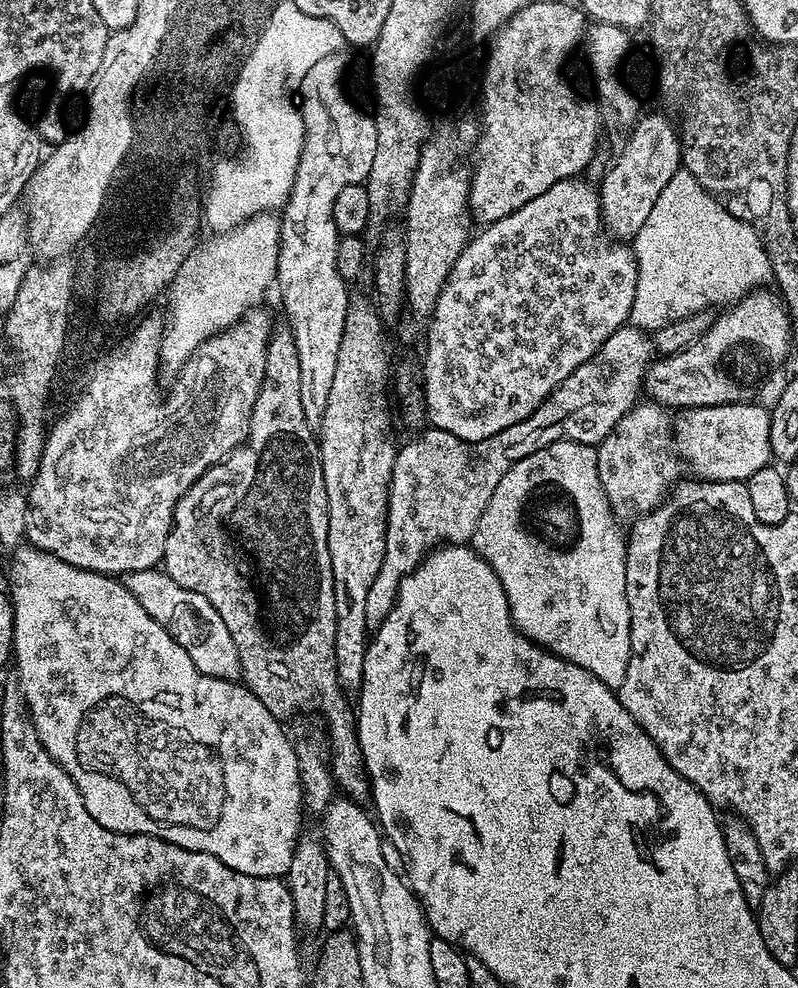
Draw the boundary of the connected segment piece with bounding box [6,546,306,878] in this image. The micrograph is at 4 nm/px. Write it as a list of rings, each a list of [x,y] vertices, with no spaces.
[[[21,546],[11,553],[12,561],[6,566],[8,588],[14,614],[12,627],[12,651],[14,675],[20,679],[20,689],[26,698],[26,706],[32,715],[42,746],[70,774],[74,786],[82,794],[86,810],[106,830],[131,832],[133,836],[157,836],[191,852],[205,852],[218,862],[230,866],[230,870],[247,876],[283,877],[290,866],[290,858],[296,849],[296,841],[302,835],[300,815],[306,812],[304,791],[300,785],[298,758],[293,741],[284,733],[285,725],[277,720],[266,706],[243,683],[235,680],[208,677],[195,668],[193,662],[167,633],[133,598],[130,590],[120,584],[115,575],[89,572],[87,568],[75,568],[40,548]]]

